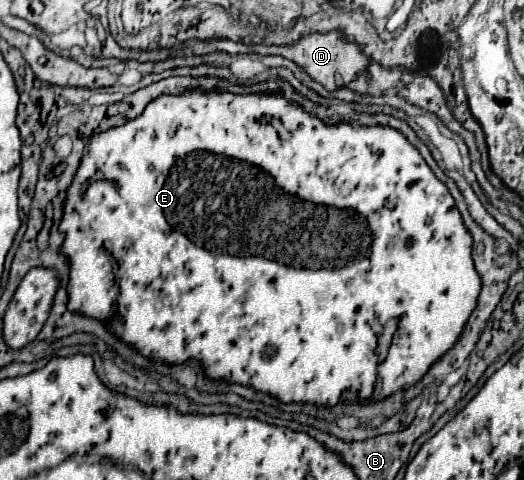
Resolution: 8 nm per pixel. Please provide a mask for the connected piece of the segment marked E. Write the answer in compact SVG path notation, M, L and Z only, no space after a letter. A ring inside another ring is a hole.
M192 90L182 96L156 98L146 106L142 116L124 126L94 134L88 148L90 152L82 158L74 182L68 188L64 218L60 222L60 232L66 234L62 252L70 258L70 310L82 310L82 314L102 320L112 330L116 328L114 334L130 342L144 356L160 358L162 362L196 358L204 364L210 378L228 378L230 382L268 392L282 402L314 402L324 406L336 406L340 402L366 404L416 384L454 346L454 338L458 338L466 318L470 318L470 310L474 310L482 280L470 258L470 234L462 226L448 188L434 176L404 134L394 128L326 126L300 106L286 102L280 94L236 96L230 92ZM390 318L398 318L398 328L390 340L386 360L378 364L378 336Z

